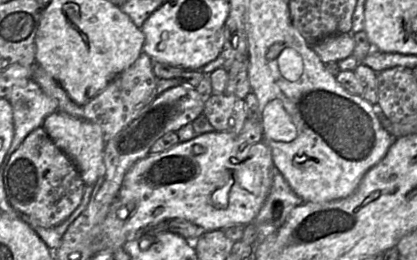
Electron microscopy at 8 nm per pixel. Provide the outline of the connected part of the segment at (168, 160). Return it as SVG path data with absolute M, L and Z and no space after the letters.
M217 131L205 133L137 161L124 176L117 196L123 206L128 207L128 216L124 221L127 241L151 224L173 219L184 219L206 232L253 223L271 190L275 166L271 149L264 141L240 148L237 136Z

